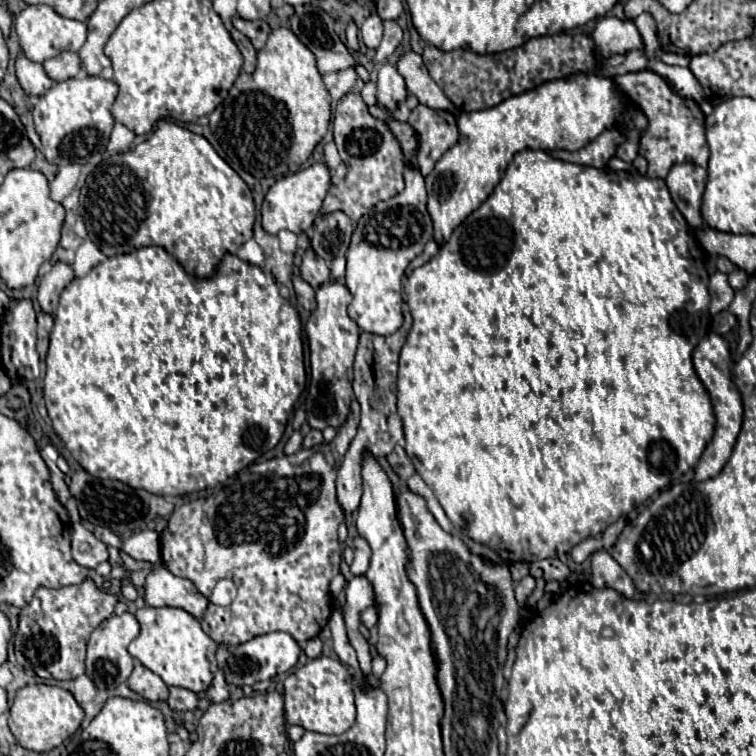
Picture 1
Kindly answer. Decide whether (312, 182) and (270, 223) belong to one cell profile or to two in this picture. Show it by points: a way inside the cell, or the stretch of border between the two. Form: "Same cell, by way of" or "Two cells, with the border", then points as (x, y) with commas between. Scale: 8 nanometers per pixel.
Same cell, by way of (284, 205)

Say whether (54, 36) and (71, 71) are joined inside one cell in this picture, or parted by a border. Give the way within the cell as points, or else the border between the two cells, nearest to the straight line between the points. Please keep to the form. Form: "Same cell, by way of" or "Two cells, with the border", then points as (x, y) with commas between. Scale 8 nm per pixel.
Two cells, with the border (42, 64), (43, 61), (51, 59), (51, 57), (56, 57), (57, 55), (59, 55), (59, 53), (65, 51), (78, 52)

